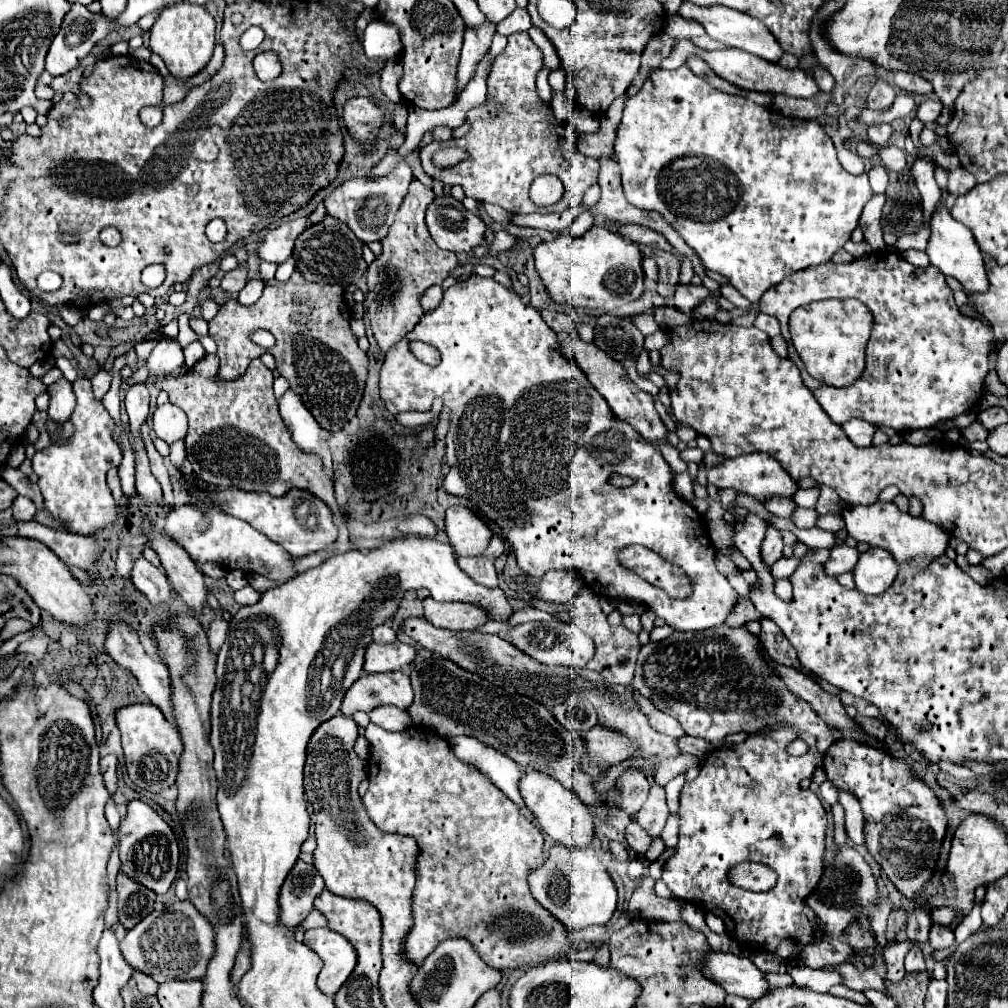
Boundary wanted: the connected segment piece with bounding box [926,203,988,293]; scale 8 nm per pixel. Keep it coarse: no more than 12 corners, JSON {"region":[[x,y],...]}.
{"region":[[944,203],[932,211],[930,263],[962,287],[986,291],[984,259]]}

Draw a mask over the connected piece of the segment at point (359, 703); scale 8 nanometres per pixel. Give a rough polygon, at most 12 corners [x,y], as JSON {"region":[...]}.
{"region":[[404,671],[366,673],[342,701],[342,715],[380,705],[408,709]]}

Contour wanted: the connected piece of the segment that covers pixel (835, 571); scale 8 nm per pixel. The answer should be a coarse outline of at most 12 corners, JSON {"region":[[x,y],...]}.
{"region":[[834,547],[824,573],[838,577],[858,563],[856,547]]}

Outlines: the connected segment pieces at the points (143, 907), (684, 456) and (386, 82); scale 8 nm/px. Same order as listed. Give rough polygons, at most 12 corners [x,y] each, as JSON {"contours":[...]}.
{"contours":[[[120,873],[118,923],[132,929],[152,913],[156,893]],[[686,448],[680,459],[687,464],[700,463],[704,452],[700,448]],[[400,57],[386,61],[380,79],[384,95],[398,103],[402,99],[398,81]]]}

